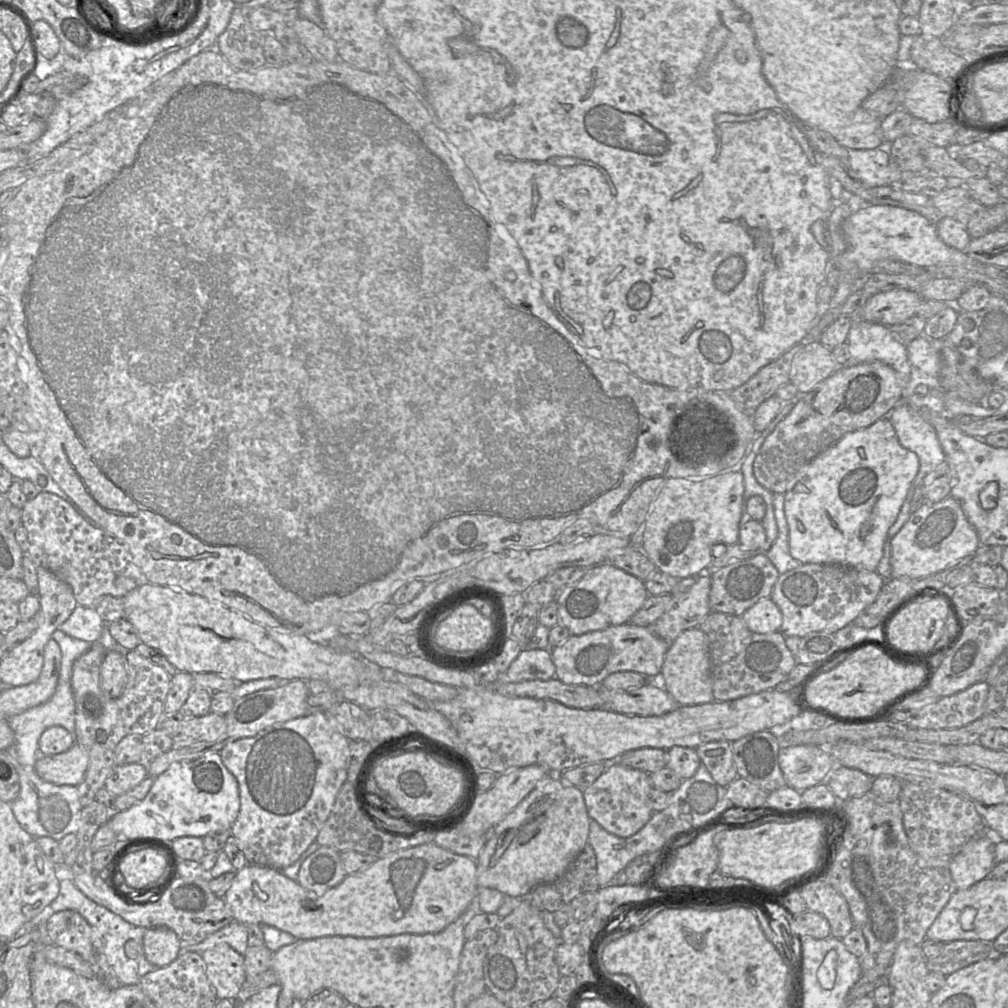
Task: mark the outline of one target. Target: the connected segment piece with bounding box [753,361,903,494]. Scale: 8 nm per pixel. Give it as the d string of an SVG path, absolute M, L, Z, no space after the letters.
M880 361L841 366L828 378L806 394L799 394L799 401L766 437L753 464L754 477L760 485L772 493L784 494L799 469L840 440L845 434L866 428L887 417L903 399L903 390L894 369Z

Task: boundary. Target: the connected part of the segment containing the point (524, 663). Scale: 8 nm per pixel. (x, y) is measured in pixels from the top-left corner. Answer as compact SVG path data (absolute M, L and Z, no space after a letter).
M523 648L506 671L511 682L549 680L555 677L555 665L550 649Z

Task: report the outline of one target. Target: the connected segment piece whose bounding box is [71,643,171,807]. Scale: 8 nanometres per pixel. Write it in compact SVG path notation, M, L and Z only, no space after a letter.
M100 643L91 648L73 664L71 687L75 700L75 741L88 754L89 763L82 782L77 786L82 807L95 800L96 793L105 786L115 767L115 749L127 735L145 735L158 728L164 715L164 704L171 687L171 676L160 666L135 651L125 652L128 682L118 698L105 695L100 687L100 667L106 649Z

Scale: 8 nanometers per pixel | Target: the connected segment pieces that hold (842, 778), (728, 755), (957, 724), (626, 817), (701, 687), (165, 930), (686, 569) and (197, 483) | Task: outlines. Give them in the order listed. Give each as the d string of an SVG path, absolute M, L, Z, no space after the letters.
M836 765L825 783L839 802L845 802L870 792L873 778L858 769Z
M714 741L700 745L696 752L714 781L727 787L738 775L732 758L731 742Z
M981 680L971 687L957 694L947 697L941 697L936 703L922 708L915 716L910 717L906 723L915 729L955 729L966 726L985 714L985 702L987 699L989 685Z
M611 762L606 770L583 791L584 801L588 815L595 820L607 832L618 837L627 838L636 834L648 822L652 810L648 806L648 796L652 789L650 774L630 767L623 766L618 762Z
M698 627L683 631L670 645L661 669L665 691L681 706L715 701L712 691L712 673L707 635Z
M168 927L148 928L142 939L144 957L159 968L173 962L179 955L182 941Z
M741 471L723 472L702 480L668 479L660 487L641 529L641 550L657 571L678 579L697 577L725 553L713 559L715 545L738 543L743 505Z
M211 85L187 88L176 94L140 145L133 165L122 170L92 201L64 210L48 228L32 268L27 292L27 319L30 347L43 374L69 422L105 475L124 492L190 534L204 541L238 545L256 552L289 590L308 601L324 596L347 596L368 582L383 579L398 567L409 543L425 535L454 511L485 510L508 519L567 517L583 511L609 489L611 482L620 480L638 433L638 416L629 401L606 396L562 336L531 314L509 307L492 288L485 273L481 223L462 203L440 160L385 108L354 96L340 85L320 85L291 100L268 100Z

